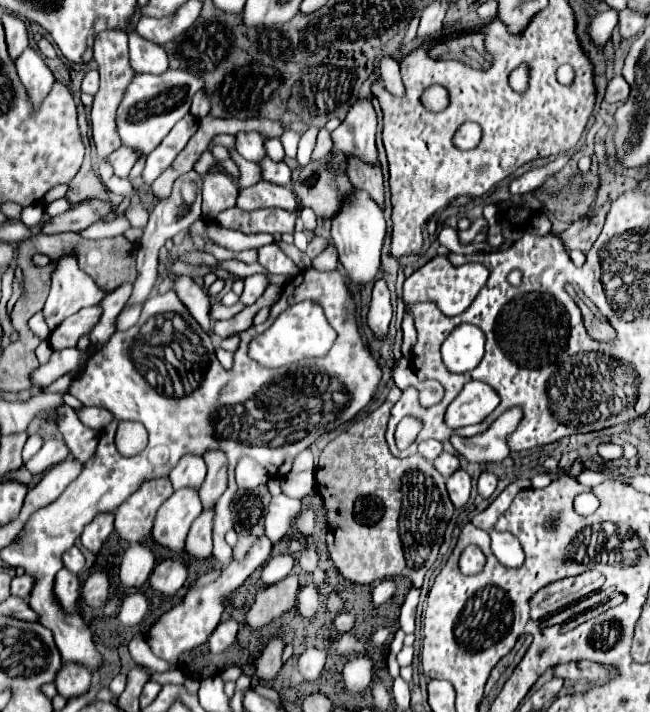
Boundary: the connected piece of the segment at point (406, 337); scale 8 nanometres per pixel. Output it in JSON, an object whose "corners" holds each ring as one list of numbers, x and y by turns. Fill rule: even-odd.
{"corners":[[408,312,404,313,401,327,403,331,401,351,404,356,410,358,412,356,411,350,416,343,416,328,414,318]]}

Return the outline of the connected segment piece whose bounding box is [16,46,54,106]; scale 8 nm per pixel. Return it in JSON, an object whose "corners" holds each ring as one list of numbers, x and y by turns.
{"corners":[[28,46,16,58,16,68,18,68,18,76,20,76,22,84,28,90,30,100,34,102,34,106,40,106,42,98,50,92,50,86,54,84,54,76,50,72,50,68,46,66,42,54]]}

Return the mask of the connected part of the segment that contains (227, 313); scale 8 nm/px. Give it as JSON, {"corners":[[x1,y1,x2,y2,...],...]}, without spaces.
{"corners":[[236,302,234,306,224,306,224,304,215,304,210,310,210,318,212,320,212,326,215,321,225,320,236,316,238,312,242,312,246,306,242,302]]}

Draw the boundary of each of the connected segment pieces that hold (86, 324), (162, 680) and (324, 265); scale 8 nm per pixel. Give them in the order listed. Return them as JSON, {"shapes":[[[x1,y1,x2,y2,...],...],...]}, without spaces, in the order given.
{"shapes":[[[90,306,90,308,82,308,76,314,72,314,70,318,66,318,52,334,50,334,50,346,54,350,64,350,64,348,74,348,78,338,82,334,88,334,96,322,102,316,102,308,100,306]],[[146,668,150,672,150,680,158,682,161,685,171,683,176,685,183,685,186,676,180,668,176,668,172,671,158,673]],[[330,246,328,250,324,250,318,258,312,260,312,268,316,270,336,270,338,268,338,252,334,246]]]}

